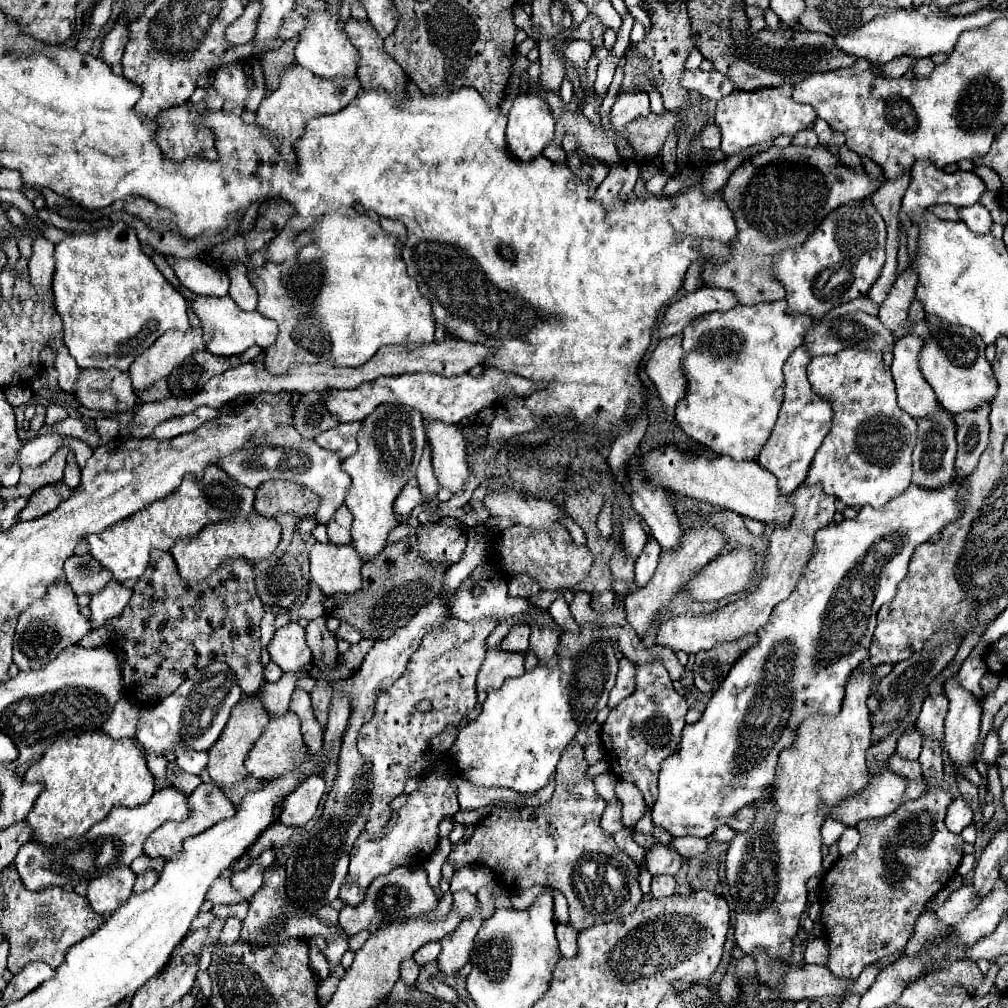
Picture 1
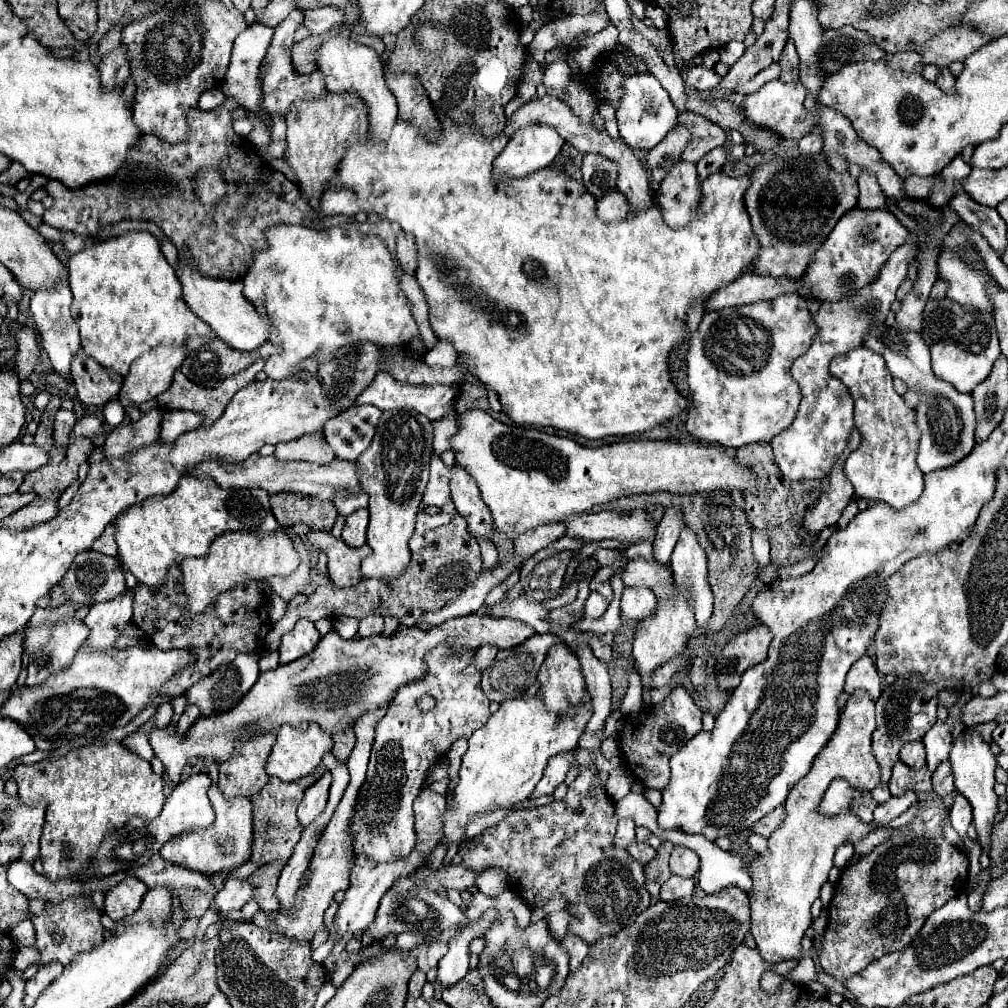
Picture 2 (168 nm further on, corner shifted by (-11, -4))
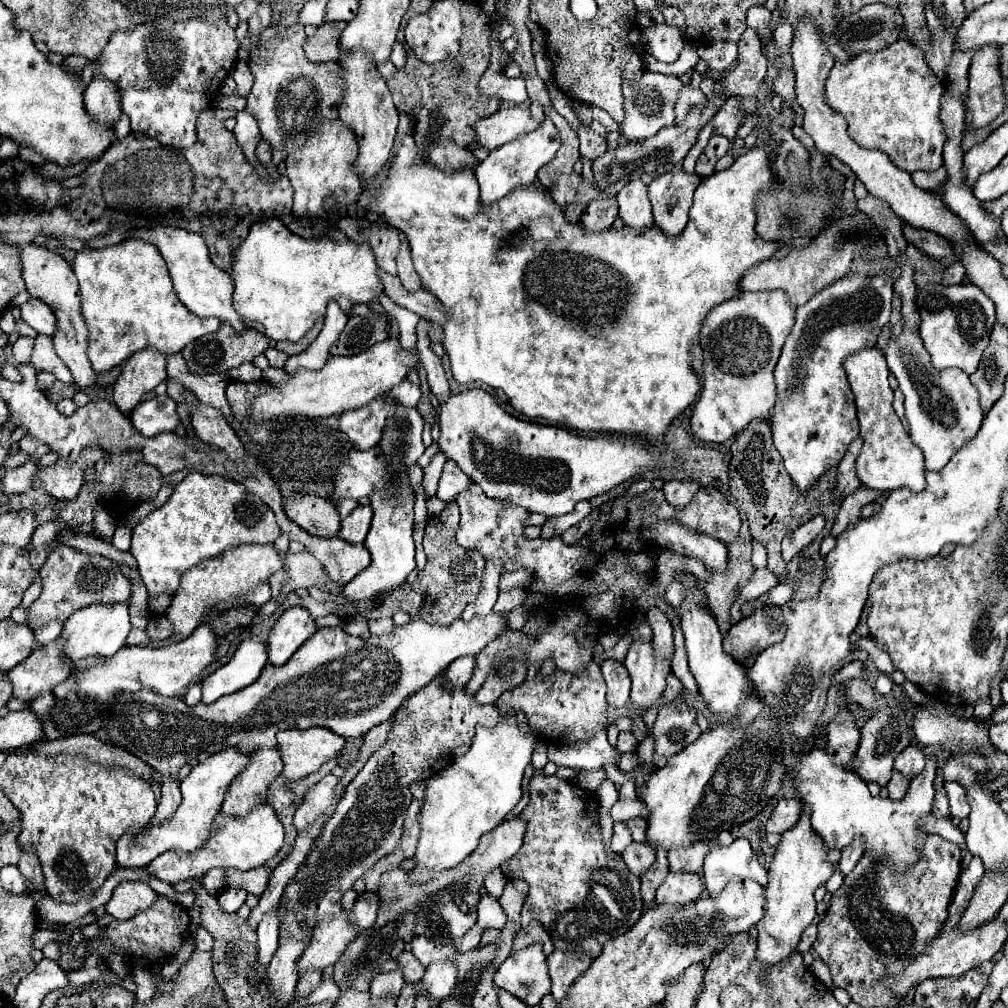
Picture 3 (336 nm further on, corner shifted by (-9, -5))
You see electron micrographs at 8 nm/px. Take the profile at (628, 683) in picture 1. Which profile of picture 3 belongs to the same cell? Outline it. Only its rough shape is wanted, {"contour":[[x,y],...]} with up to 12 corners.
{"contour":[[673,673],[667,677],[663,703],[673,703],[683,693],[681,681]]}

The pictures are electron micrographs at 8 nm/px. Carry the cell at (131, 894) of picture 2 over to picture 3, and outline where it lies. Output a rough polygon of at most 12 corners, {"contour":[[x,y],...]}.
{"contour":[[123,881],[105,905],[119,921],[131,919],[157,901],[145,881]]}

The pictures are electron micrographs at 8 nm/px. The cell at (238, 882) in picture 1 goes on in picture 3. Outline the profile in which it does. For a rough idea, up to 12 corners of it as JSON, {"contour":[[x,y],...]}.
{"contour":[[229,887],[217,899],[225,913],[245,903],[245,891]]}

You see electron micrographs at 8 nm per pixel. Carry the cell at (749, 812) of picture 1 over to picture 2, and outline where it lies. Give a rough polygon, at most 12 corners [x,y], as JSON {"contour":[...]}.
{"contour":[[783,806],[765,814],[755,826],[755,834],[769,838],[771,832],[781,824]]}

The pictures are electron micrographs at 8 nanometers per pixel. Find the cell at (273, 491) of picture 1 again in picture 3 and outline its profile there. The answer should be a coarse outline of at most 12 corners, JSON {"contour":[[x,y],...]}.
{"contour":[[323,497],[285,499],[291,521],[317,537],[335,537],[337,507]]}

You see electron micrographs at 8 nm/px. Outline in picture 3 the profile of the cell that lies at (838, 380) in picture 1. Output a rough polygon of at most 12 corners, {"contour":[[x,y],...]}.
{"contour":[[877,347],[845,359],[863,449],[861,483],[925,487],[919,447],[893,411]]}

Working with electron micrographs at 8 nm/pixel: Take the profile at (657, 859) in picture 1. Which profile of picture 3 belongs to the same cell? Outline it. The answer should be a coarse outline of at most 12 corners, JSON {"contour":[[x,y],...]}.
{"contour":[[709,841],[671,849],[669,869],[701,873]]}

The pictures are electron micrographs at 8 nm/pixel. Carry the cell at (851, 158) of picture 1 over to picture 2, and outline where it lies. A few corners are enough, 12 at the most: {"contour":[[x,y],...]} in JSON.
{"contour":[[861,170],[859,208],[885,208],[875,174]]}

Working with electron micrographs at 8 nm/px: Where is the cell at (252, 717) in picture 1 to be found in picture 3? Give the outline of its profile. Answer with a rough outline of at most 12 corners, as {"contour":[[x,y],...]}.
{"contour":[[257,749],[231,783],[221,811],[243,817],[265,803],[281,775],[277,749]]}

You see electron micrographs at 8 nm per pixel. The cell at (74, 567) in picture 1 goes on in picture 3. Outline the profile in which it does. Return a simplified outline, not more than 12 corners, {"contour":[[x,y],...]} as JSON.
{"contour":[[57,543],[27,609],[35,631],[93,603],[127,603],[119,563]]}

